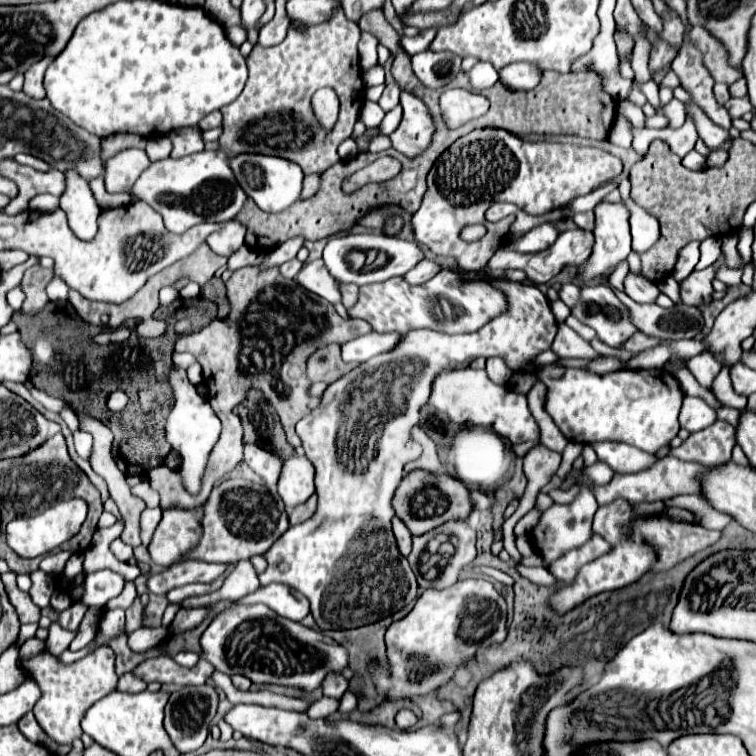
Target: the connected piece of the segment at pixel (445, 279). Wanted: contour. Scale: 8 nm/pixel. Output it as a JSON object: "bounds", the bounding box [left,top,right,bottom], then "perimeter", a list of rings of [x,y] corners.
{"bounds":[349,270,509,334],"perimeter":[[[443,270],[425,284],[411,286],[403,278],[389,278],[379,284],[361,286],[357,304],[349,310],[351,318],[367,320],[377,332],[409,332],[415,328],[433,328],[447,334],[475,332],[483,324],[509,308],[503,290],[487,280],[463,280],[453,270]]]}

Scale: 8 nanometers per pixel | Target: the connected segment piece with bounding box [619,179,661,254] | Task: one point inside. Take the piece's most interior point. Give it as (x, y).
(645, 230)

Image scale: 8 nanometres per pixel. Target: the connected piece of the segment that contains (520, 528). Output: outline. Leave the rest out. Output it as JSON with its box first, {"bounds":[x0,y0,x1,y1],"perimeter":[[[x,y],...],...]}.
{"bounds":[515,506,541,536],"perimeter":[[[533,506],[533,508],[517,522],[517,526],[515,526],[515,536],[521,536],[521,534],[531,532],[531,530],[537,526],[539,518],[541,518],[541,510],[539,510],[537,506]]]}

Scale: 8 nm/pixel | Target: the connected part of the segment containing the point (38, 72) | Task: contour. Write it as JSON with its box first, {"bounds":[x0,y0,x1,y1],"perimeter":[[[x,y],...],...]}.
{"bounds":[23,58,51,98],"perimeter":[[[45,58],[37,64],[33,64],[27,72],[25,72],[25,86],[23,86],[23,92],[31,98],[45,98],[45,88],[43,88],[43,74],[49,66],[51,58]]]}

